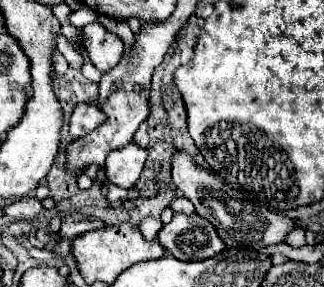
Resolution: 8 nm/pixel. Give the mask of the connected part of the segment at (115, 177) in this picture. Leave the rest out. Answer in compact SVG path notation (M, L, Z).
M133 142L127 144L125 148L113 150L107 160L105 160L105 178L109 184L115 184L119 188L133 188L139 180L139 174L143 170L147 158L147 150L135 146Z

